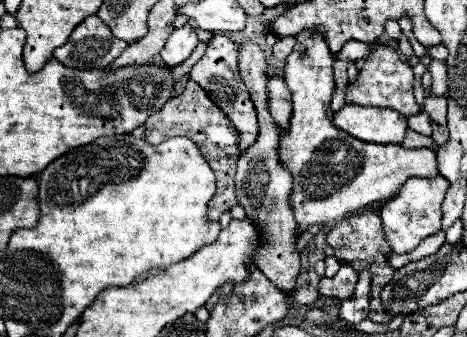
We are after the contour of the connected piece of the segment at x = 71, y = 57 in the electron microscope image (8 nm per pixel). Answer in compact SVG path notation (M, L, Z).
M87 16L69 36L69 40L55 50L55 58L69 66L69 68L107 68L115 62L115 58L121 56L121 52L127 48L127 42L115 38L111 30L99 20L99 16Z

